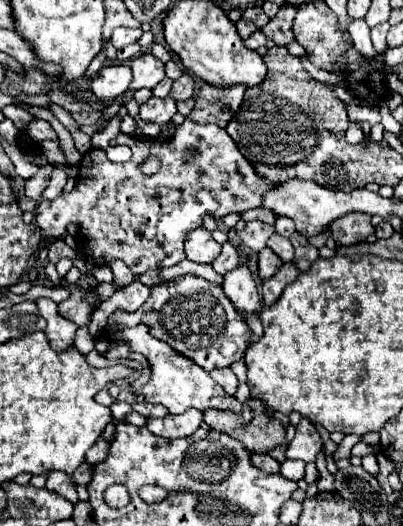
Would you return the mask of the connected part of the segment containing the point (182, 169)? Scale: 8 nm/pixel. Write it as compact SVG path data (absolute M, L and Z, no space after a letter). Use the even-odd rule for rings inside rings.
M185 118L171 138L119 134L111 140L111 146L119 144L131 148L133 156L129 162L115 164L107 158L105 150L89 150L81 160L75 188L55 200L41 200L35 210L35 222L49 238L59 238L65 234L67 224L77 224L83 256L97 266L123 260L133 276L175 266L185 260L183 242L187 234L201 228L205 216L221 218L257 208L265 190L273 188L273 182L257 178L253 166L237 150L227 130L213 124L199 126ZM189 148L195 148L197 156L193 162L183 162ZM149 156L161 160L155 176L143 176L139 170L141 162Z

